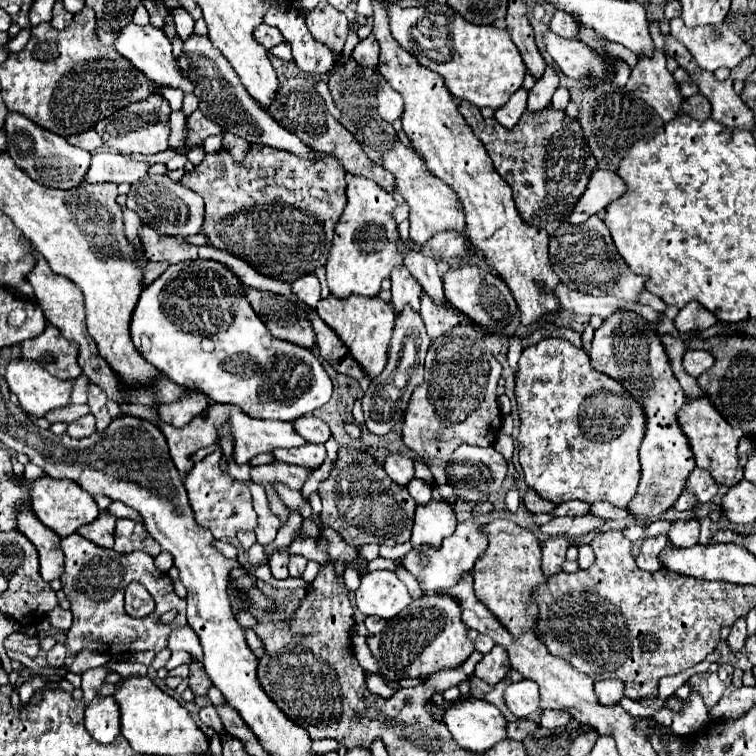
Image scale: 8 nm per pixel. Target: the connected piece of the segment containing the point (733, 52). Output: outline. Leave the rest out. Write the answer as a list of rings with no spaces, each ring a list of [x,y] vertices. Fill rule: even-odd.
[[[679,18],[671,20],[671,36],[689,48],[699,68],[709,72],[721,66],[735,68],[753,52],[753,46],[749,46],[739,34],[729,30],[723,32],[717,26],[687,28]]]

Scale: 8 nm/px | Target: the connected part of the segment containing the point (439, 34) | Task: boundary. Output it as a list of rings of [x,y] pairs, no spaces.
[[[427,2],[425,6],[417,6],[417,8],[401,8],[395,4],[387,4],[387,10],[389,10],[391,32],[393,32],[395,40],[405,50],[409,50],[425,68],[441,74],[445,78],[445,86],[449,88],[453,98],[467,100],[469,104],[473,104],[477,108],[487,106],[487,108],[497,110],[497,108],[505,106],[507,100],[521,88],[527,70],[525,70],[523,58],[521,58],[517,46],[513,44],[513,40],[507,34],[507,30],[501,30],[495,26],[471,24],[471,22],[463,20],[461,14],[453,12],[451,8],[443,10],[441,4],[435,4],[435,2]]]

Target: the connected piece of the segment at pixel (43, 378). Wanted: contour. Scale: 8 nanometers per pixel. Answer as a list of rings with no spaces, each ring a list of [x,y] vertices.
[[[11,360],[5,378],[9,390],[17,394],[21,410],[29,416],[43,418],[47,412],[71,404],[73,382],[53,378],[47,370],[41,370],[37,362]]]

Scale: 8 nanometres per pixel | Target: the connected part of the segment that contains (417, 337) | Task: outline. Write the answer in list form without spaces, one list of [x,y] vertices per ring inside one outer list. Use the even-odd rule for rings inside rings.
[[[405,306],[403,312],[399,312],[395,318],[395,330],[393,330],[393,338],[389,344],[389,366],[385,366],[377,382],[369,384],[365,396],[361,398],[363,412],[365,412],[365,424],[369,432],[377,436],[385,436],[395,426],[395,422],[403,418],[407,410],[407,402],[415,386],[419,386],[425,378],[423,360],[425,360],[427,348],[429,348],[429,336],[425,332],[425,324],[421,316],[411,306]]]

